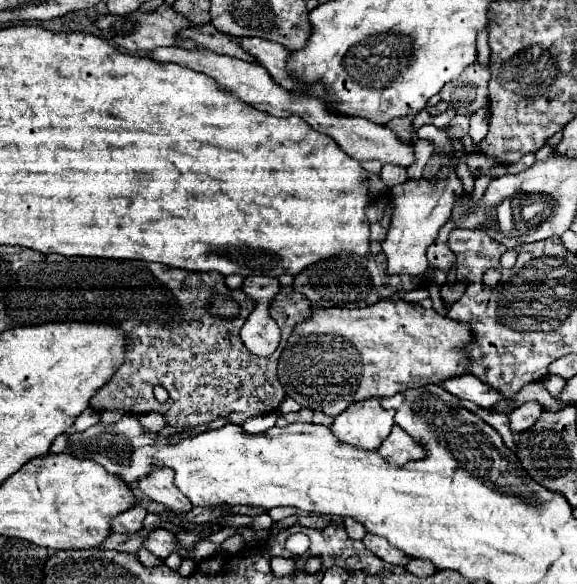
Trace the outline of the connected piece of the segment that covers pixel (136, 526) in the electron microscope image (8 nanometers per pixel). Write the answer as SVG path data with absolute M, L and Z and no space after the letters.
M135 505L131 509L127 509L125 513L119 513L119 517L115 517L115 521L111 521L111 529L117 533L135 533L143 529L143 519L145 519L147 511L141 505Z

